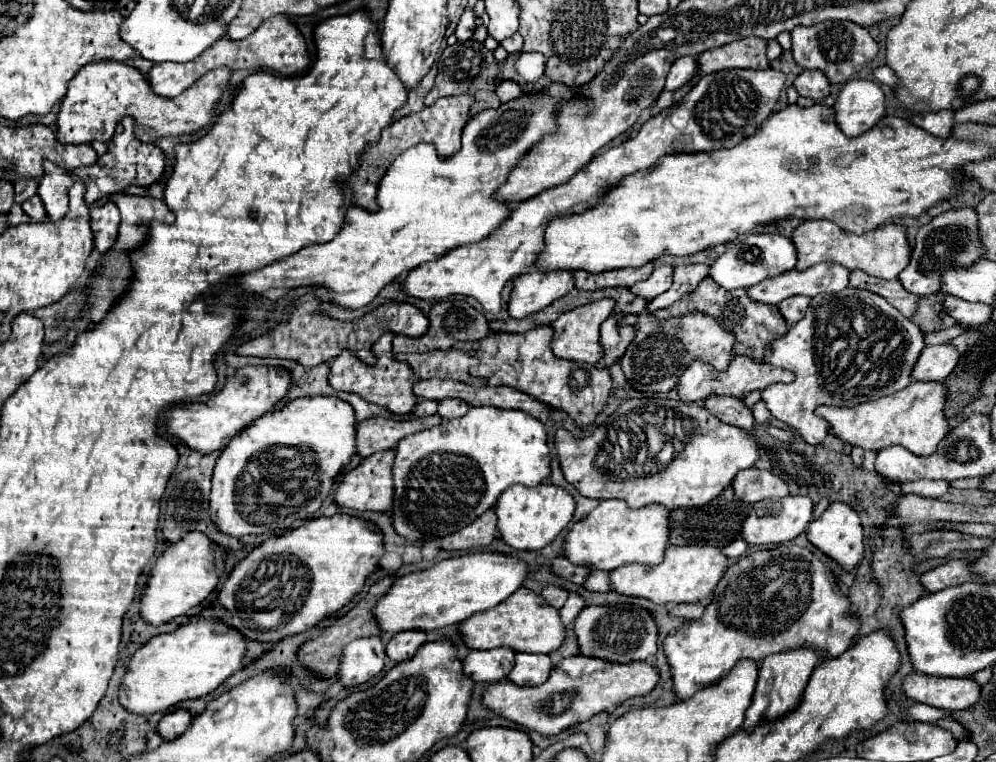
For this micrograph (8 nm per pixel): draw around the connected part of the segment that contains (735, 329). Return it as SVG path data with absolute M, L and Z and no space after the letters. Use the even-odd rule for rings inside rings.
M705 277L699 287L695 291L691 291L689 295L685 295L683 299L679 299L677 303L673 303L667 309L655 311L657 319L671 319L671 317L679 317L679 315L689 315L689 313L705 313L717 319L717 323L725 329L731 331L735 335L735 345L733 345L733 355L747 355L753 361L763 361L763 351L765 345L771 339L779 339L787 333L787 323L783 319L783 315L779 313L779 309L775 305L767 305L767 303L757 303L751 301L745 293L745 289L735 289L735 291L727 291L723 287L719 287L713 279Z

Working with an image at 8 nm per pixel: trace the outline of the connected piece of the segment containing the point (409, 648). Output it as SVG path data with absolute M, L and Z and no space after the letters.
M401 631L385 645L385 651L389 659L393 659L395 663L401 663L411 659L423 643L425 643L423 631Z

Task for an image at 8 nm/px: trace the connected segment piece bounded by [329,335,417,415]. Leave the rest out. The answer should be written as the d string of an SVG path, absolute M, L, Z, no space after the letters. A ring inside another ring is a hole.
M381 335L381 339L373 343L371 349L377 359L377 363L373 367L367 367L363 361L353 357L349 351L341 351L341 355L331 361L329 385L337 391L357 393L365 401L369 401L377 407L385 407L387 411L391 411L395 415L405 415L405 413L411 413L417 403L417 397L413 395L413 383L415 383L413 377L415 375L407 363L399 363L393 359L391 339L393 339L393 335ZM389 353L391 353L391 361L389 361Z

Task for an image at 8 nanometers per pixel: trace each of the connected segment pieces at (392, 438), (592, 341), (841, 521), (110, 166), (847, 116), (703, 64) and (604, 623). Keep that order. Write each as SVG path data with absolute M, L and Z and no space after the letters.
M429 415L423 419L407 419L407 421L395 421L385 417L371 417L357 425L355 435L355 449L357 455L369 457L375 451L383 449L395 449L395 443L399 443L403 437L411 433L419 433L423 429L431 429L441 423L439 415Z
M601 299L583 307L575 307L563 315L551 325L553 329L553 339L551 339L551 351L559 359L569 359L569 361L579 361L579 363L591 363L595 365L603 357L603 347L599 343L599 327L601 323L611 315L615 307L613 299Z
M831 503L821 519L807 525L807 541L815 545L823 555L833 559L845 573L851 573L863 559L863 529L859 515L845 503Z
M125 117L119 121L115 135L109 141L109 151L103 157L99 157L97 163L93 163L85 169L85 181L81 181L85 185L85 203L93 205L95 201L99 201L105 195L123 193L129 185L149 187L163 175L163 167L165 167L163 151L153 143L141 143L133 135L131 117Z
M851 79L843 85L833 109L837 127L849 137L857 137L885 115L885 95L873 81Z
M745 37L713 51L705 51L697 57L697 73L705 77L723 69L767 69L769 61L765 57L767 39Z
M617 605L585 607L575 619L575 635L579 653L611 663L647 661L657 653L657 625L653 617L639 607L621 609Z

